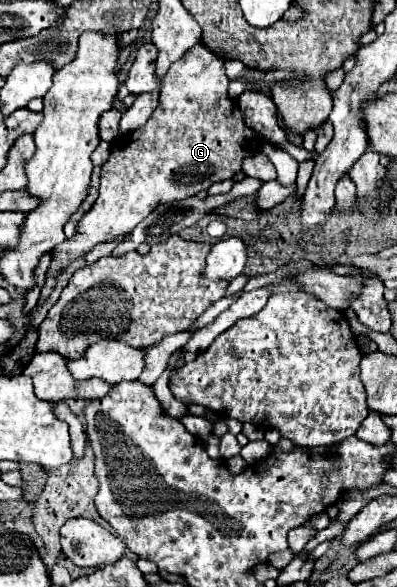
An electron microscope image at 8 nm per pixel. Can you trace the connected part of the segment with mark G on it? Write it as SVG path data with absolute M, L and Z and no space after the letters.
M198 43L186 51L178 63L172 63L152 117L134 133L112 141L112 153L102 165L100 195L92 209L80 219L78 233L54 249L48 279L40 303L54 287L54 275L70 259L88 253L96 243L110 241L130 233L142 223L158 203L170 203L208 191L216 181L232 179L242 171L242 161L260 153L256 133L244 123L238 105L228 95L230 80L225 74L224 59Z

